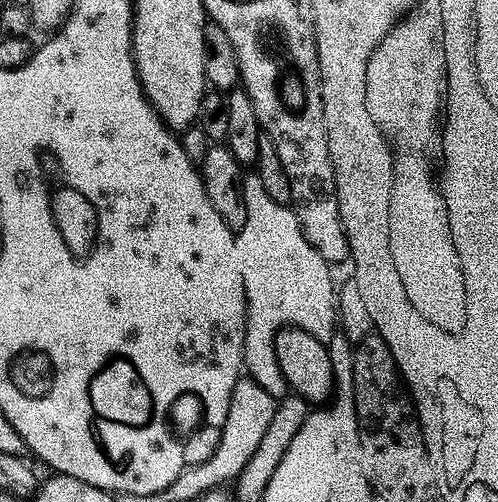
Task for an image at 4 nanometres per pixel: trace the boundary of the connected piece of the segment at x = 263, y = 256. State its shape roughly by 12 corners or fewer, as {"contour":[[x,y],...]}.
{"contour":[[243,179],[245,354],[329,341],[338,289],[296,212]]}

